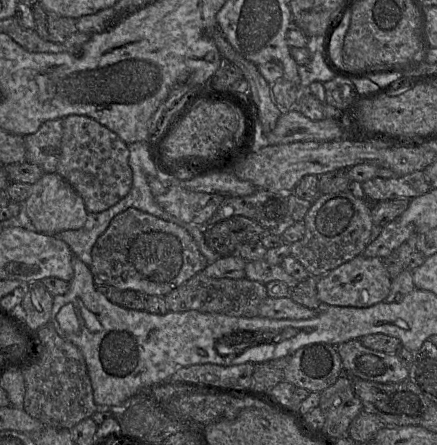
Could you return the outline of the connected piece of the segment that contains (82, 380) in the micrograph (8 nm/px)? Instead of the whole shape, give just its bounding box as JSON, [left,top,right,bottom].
[22,321,98,429]

